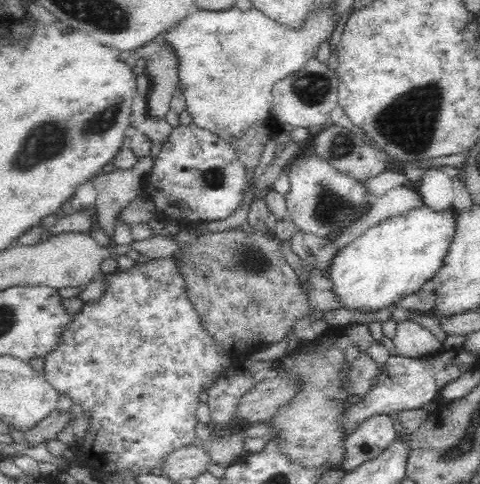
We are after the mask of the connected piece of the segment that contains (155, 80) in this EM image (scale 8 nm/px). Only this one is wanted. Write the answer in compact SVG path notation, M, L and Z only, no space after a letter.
M182 23L171 24L158 36L147 41L139 53L122 52L122 58L134 63L137 58L146 58L147 74L151 79L151 92L147 96L148 111L152 115L164 115L170 109L170 100L179 83L180 56L169 41L168 35Z

